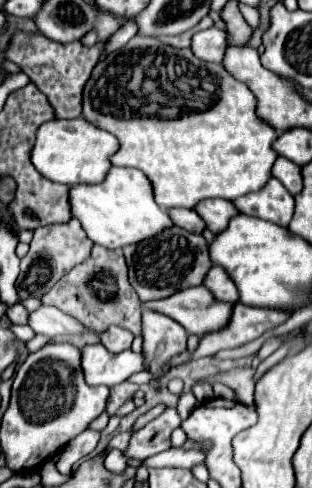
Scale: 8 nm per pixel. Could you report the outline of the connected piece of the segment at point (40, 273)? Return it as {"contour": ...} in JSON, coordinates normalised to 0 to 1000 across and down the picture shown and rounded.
{"contour":[[[218,451],[212,459],[147,459],[109,471],[109,488],[96,496],[90,520],[64,533],[64,566],[51,574],[51,594],[64,611],[128,611],[147,602],[237,541],[263,541],[263,533],[288,529],[301,496],[263,475],[263,459],[250,451]]]}

